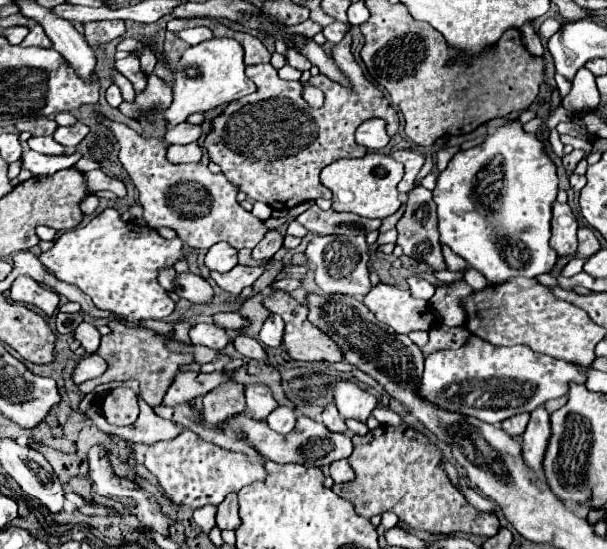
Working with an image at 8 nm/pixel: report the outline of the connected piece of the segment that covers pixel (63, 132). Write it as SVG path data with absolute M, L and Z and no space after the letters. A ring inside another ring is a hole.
M78 121L72 127L58 127L54 133L54 139L66 149L74 149L86 135L88 135L88 127Z

